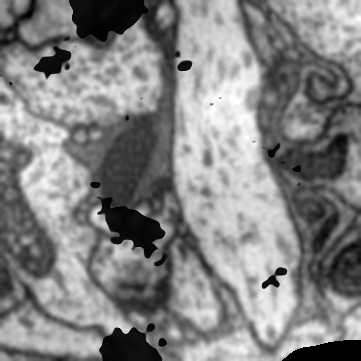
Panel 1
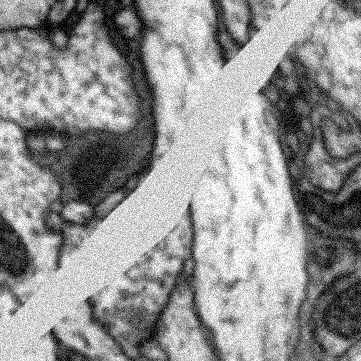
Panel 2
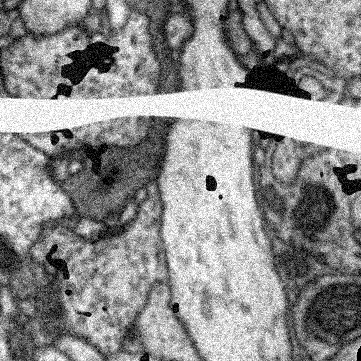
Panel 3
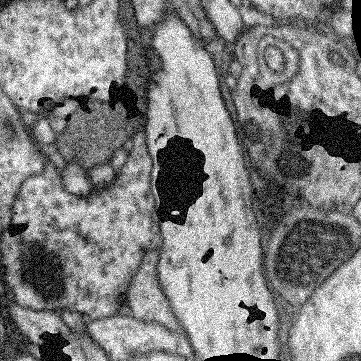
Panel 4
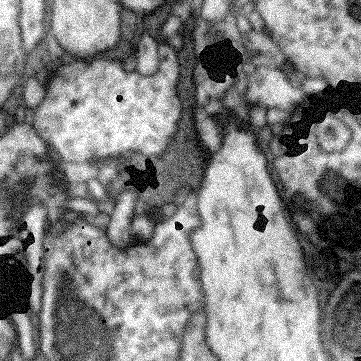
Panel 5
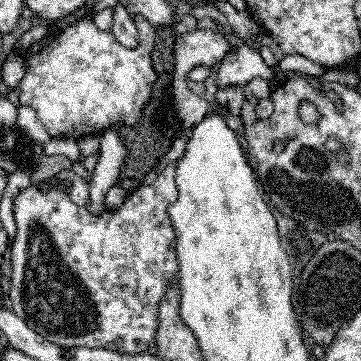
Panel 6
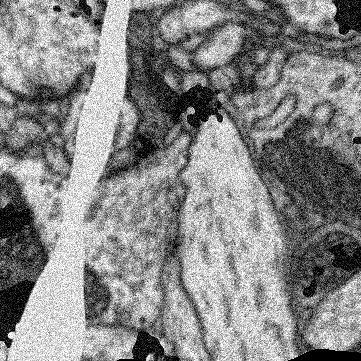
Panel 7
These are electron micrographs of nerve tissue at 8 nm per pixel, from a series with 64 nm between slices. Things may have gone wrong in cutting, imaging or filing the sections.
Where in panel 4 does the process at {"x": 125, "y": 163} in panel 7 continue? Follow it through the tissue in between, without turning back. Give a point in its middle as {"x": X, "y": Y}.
{"x": 103, "y": 175}

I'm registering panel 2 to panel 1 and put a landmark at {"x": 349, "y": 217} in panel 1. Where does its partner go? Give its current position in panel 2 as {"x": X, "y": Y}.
{"x": 359, "y": 262}

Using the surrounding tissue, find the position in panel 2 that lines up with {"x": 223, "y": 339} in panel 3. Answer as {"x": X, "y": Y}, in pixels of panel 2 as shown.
{"x": 234, "y": 338}

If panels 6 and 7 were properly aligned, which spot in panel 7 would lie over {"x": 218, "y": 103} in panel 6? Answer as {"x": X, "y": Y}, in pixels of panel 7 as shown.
{"x": 212, "y": 76}

